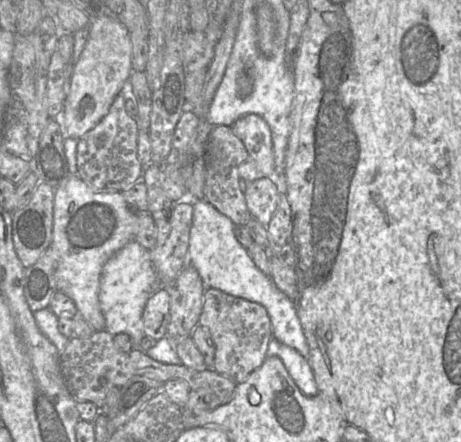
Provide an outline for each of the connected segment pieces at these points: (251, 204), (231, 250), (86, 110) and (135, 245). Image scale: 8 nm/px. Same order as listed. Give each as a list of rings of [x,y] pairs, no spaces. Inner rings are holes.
[[[259,178],[244,183],[244,197],[247,208],[253,218],[264,226],[270,222],[279,200],[279,192],[269,178]]]
[[[206,199],[196,200],[193,204],[188,264],[197,270],[205,287],[216,288],[231,296],[258,303],[266,309],[273,336],[269,341],[266,357],[278,357],[305,396],[317,395],[318,388],[308,362],[309,347],[297,314],[296,303],[275,286],[270,276],[255,266],[247,249],[236,239],[232,221]]]
[[[110,13],[90,19],[88,27],[88,40],[74,65],[70,90],[60,117],[65,136],[78,140],[106,116],[133,71],[130,33],[119,20]]]
[[[135,239],[128,242],[110,260],[101,274],[99,302],[105,318],[105,331],[113,336],[124,333],[132,342],[132,348],[140,349],[144,337],[142,315],[150,296],[163,287],[146,250]]]

